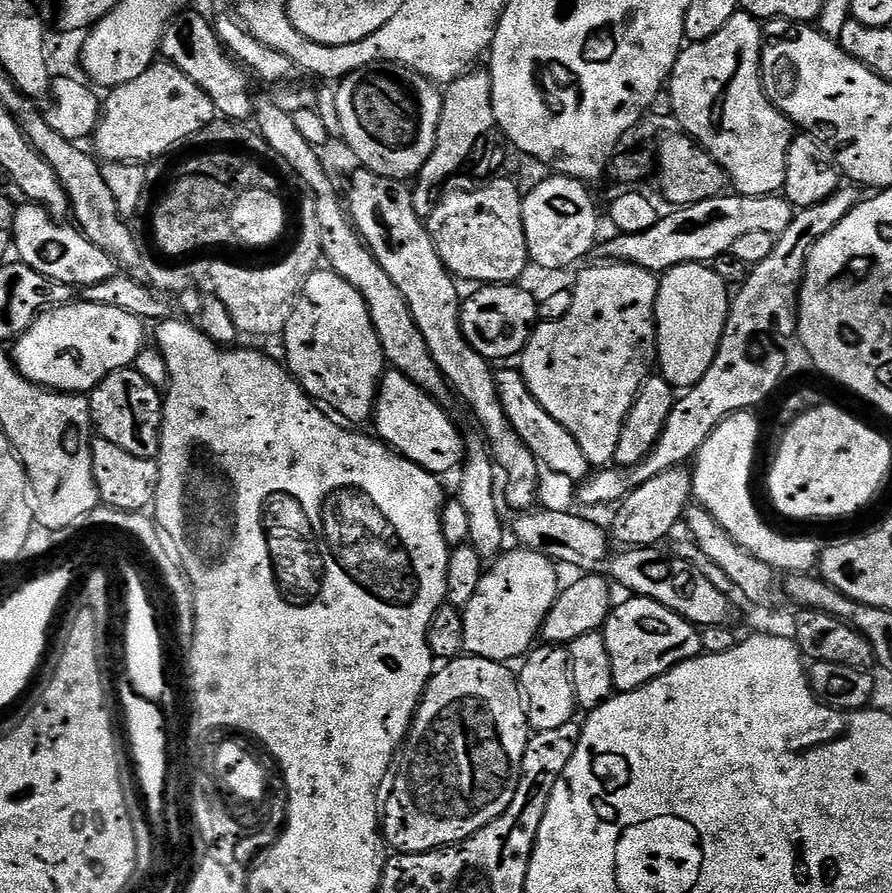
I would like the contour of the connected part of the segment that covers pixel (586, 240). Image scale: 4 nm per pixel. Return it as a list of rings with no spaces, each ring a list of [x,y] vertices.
[[[553,174],[545,180],[540,180],[532,189],[523,193],[522,222],[526,230],[526,246],[528,258],[533,265],[540,268],[568,268],[576,264],[588,251],[595,249],[598,244],[596,231],[600,228],[600,220],[596,217],[596,204],[588,193],[589,185],[583,180],[576,180],[572,176]]]

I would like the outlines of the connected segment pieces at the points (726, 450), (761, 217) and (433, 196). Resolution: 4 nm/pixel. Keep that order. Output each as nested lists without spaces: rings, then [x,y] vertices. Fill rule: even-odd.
[[[751,411],[728,416],[706,438],[692,466],[693,499],[726,529],[732,538],[759,561],[782,574],[807,575],[819,565],[820,546],[810,538],[792,538],[764,524],[752,498],[752,467],[756,464],[756,443],[760,424]]]
[[[725,194],[706,198],[706,202],[694,202],[685,204],[672,210],[672,213],[661,215],[660,221],[650,230],[642,230],[642,234],[613,235],[613,240],[608,240],[599,245],[598,252],[601,252],[603,259],[608,262],[627,262],[634,266],[642,266],[646,270],[657,274],[663,274],[679,264],[702,264],[705,262],[716,262],[720,255],[731,253],[734,242],[738,238],[750,234],[753,230],[762,230],[765,234],[777,237],[781,236],[790,226],[790,222],[796,216],[797,209],[792,207],[792,203],[783,194],[773,194],[771,196],[741,196],[739,194]]]
[[[476,71],[465,72],[443,89],[444,105],[440,111],[440,121],[436,131],[436,149],[422,166],[412,194],[414,210],[422,218],[427,218],[435,210],[438,193],[441,191],[439,188],[447,180],[452,180],[459,172],[475,166],[476,160],[472,157],[472,151],[483,142],[484,136],[490,135],[496,128],[496,115],[492,105],[491,71]]]

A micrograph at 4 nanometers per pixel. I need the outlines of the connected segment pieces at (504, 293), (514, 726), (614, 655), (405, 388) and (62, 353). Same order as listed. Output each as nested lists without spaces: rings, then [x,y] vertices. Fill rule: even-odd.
[[[515,283],[511,284],[489,284],[480,286],[475,289],[476,293],[472,297],[465,299],[460,306],[460,325],[464,331],[464,336],[470,342],[470,346],[474,346],[474,350],[478,350],[478,354],[482,354],[489,362],[497,362],[496,360],[504,360],[500,362],[508,362],[511,358],[519,357],[528,345],[528,339],[532,336],[532,329],[538,323],[538,300],[532,297],[524,288],[516,288]]]
[[[467,654],[447,661],[441,668],[444,668],[441,672],[440,669],[433,671],[420,697],[382,804],[382,835],[385,845],[396,854],[434,852],[457,844],[479,828],[485,828],[490,821],[497,820],[518,790],[530,729],[526,701],[513,669],[511,672],[508,669],[511,667],[498,660]]]
[[[644,596],[628,598],[625,604],[617,603],[609,612],[602,631],[606,638],[606,650],[610,650],[610,666],[614,670],[614,682],[620,692],[640,688],[651,680],[659,678],[663,672],[669,672],[675,664],[680,664],[684,660],[693,660],[702,652],[700,628],[697,625],[682,619],[677,612],[672,612],[666,606],[647,600]]]
[[[388,370],[376,393],[374,432],[392,451],[422,466],[427,472],[455,473],[464,461],[466,446],[455,422],[444,412],[447,411],[418,386],[414,386],[410,378],[395,370]]]
[[[69,302],[59,306],[53,306],[48,311],[43,312],[38,319],[30,325],[29,328],[17,338],[14,342],[14,347],[11,349],[10,355],[16,362],[16,368],[20,371],[27,380],[39,384],[41,388],[49,389],[53,392],[63,392],[65,394],[88,394],[97,384],[101,384],[107,376],[112,372],[117,372],[123,368],[131,368],[136,360],[136,356],[140,350],[145,347],[144,328],[145,321],[134,314],[126,314],[126,310],[114,310],[114,306],[98,306],[87,302]]]

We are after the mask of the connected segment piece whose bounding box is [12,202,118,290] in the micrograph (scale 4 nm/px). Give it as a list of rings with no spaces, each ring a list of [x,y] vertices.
[[[24,202],[15,209],[12,218],[12,239],[14,252],[17,252],[19,263],[38,270],[47,280],[58,284],[71,284],[83,290],[98,282],[106,282],[106,278],[114,278],[118,274],[118,261],[106,250],[94,246],[85,238],[83,232],[71,223],[61,222],[50,215],[41,204]]]

